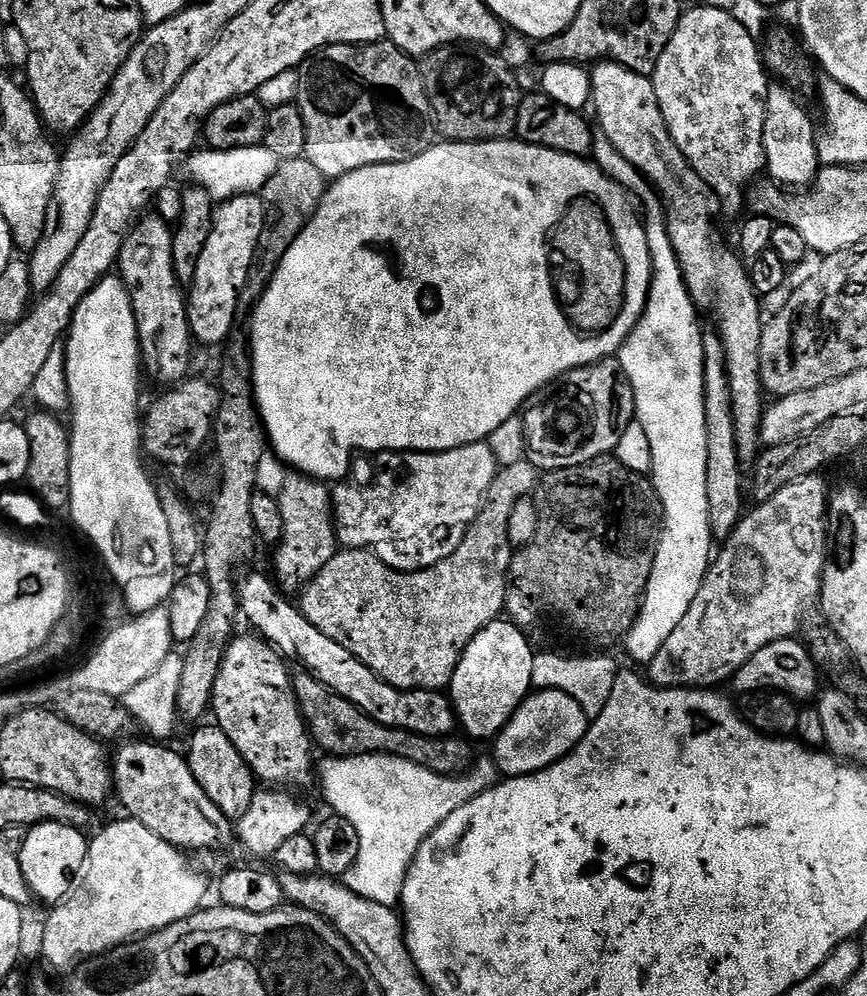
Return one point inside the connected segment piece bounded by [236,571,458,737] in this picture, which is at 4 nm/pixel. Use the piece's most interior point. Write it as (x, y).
(430, 713)

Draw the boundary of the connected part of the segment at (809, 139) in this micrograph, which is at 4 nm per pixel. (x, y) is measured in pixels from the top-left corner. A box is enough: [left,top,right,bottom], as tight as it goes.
[763,84,820,187]

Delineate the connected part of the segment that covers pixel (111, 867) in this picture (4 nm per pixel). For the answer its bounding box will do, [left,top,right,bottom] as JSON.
[40,819,208,969]

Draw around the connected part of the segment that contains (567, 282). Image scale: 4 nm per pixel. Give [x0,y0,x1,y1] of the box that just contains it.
[544,192,628,344]

